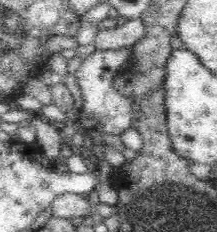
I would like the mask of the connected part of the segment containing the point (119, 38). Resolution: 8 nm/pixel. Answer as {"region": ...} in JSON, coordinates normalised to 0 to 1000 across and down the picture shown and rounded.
{"region":[[[654,73],[599,78],[558,112],[470,121],[438,155],[429,194],[465,216],[613,203],[659,155],[668,155],[668,108]]]}

